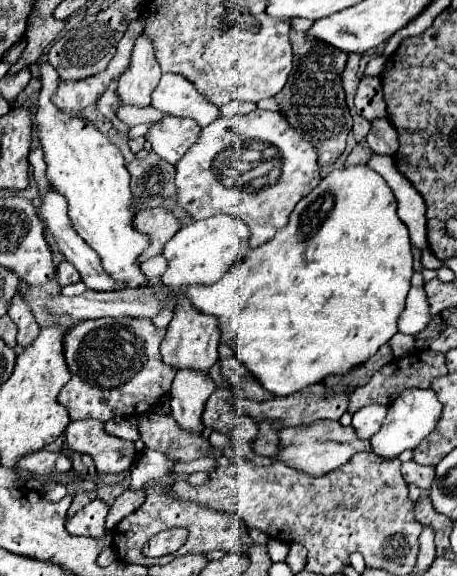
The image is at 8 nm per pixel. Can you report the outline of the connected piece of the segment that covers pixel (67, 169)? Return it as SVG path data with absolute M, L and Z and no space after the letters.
M41 62L39 66L42 91L34 119L48 165L46 177L54 191L68 199L72 229L98 253L104 269L114 279L124 279L136 287L146 281L140 273L140 265L136 265L136 257L148 247L148 237L132 227L132 213L128 211L130 175L124 165L124 155L90 119L68 115L50 101L50 90L57 90L60 77L48 62Z

